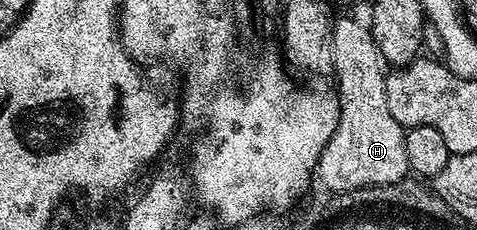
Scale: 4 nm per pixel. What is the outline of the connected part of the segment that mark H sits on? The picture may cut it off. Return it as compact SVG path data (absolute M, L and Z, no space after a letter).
M343 17L334 22L331 26L331 68L333 70L333 81L339 84L339 93L337 92L337 100L339 102L339 122L333 131L333 135L329 139L329 143L323 148L323 154L319 157L317 166L317 181L320 181L327 189L332 189L332 194L344 194L357 191L361 188L371 188L374 185L395 184L399 180L406 178L409 173L409 159L405 155L405 129L404 126L397 123L397 119L393 119L393 115L389 115L389 103L385 95L385 65L379 56L379 50L375 48L375 41L371 38L371 30L366 24L363 25L359 21L354 21L351 17Z

